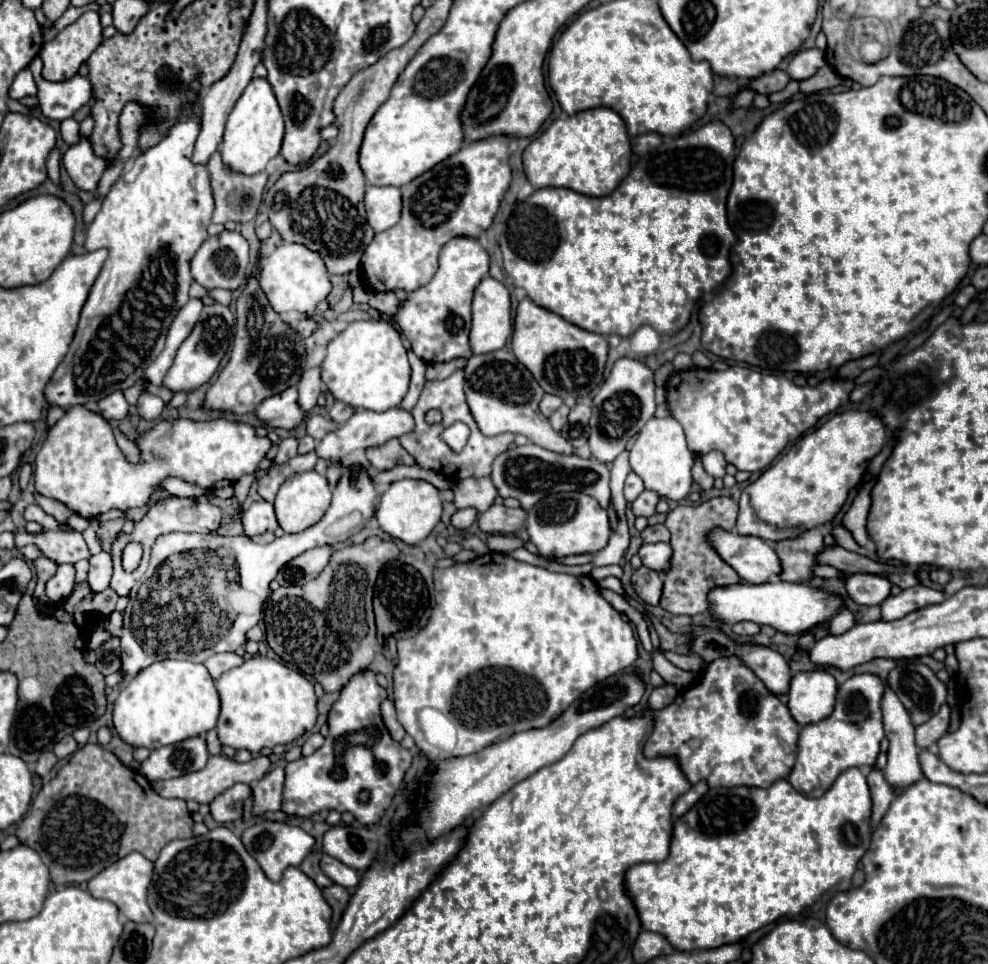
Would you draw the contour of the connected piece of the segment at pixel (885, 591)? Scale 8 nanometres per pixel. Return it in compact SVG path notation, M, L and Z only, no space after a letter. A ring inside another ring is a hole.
M852 574L846 580L848 596L862 606L882 604L890 594L890 580L876 574Z

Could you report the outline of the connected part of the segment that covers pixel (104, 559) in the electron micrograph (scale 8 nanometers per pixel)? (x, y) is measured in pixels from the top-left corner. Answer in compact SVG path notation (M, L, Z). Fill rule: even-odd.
M100 552L90 558L90 570L88 570L88 586L92 592L102 592L108 588L112 576L112 558L108 552Z

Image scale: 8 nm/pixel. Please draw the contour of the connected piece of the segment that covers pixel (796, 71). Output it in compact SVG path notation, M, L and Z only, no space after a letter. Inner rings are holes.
M810 48L810 50L800 50L794 54L794 58L788 64L788 76L792 80L804 80L814 76L816 70L820 70L822 66L826 66L826 58L824 52L818 48Z

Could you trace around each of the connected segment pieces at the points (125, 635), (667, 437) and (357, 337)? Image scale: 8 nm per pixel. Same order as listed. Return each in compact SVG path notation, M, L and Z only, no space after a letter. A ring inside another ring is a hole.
M123 613L123 628L122 634L120 634L120 640L122 640L122 654L120 654L120 660L122 660L122 674L124 674L124 680L130 680L134 678L140 670L144 670L146 666L152 664L152 656L144 652L144 648L140 648L138 640L132 636L131 620L128 620L128 613Z
M652 418L638 432L632 448L630 448L630 466L642 478L644 486L658 496L668 500L684 500L692 486L692 464L694 454L686 446L682 426L672 418Z
M382 320L350 322L328 344L326 358L322 362L322 382L336 400L352 408L374 412L396 408L406 396L410 382L410 364L400 334Z

